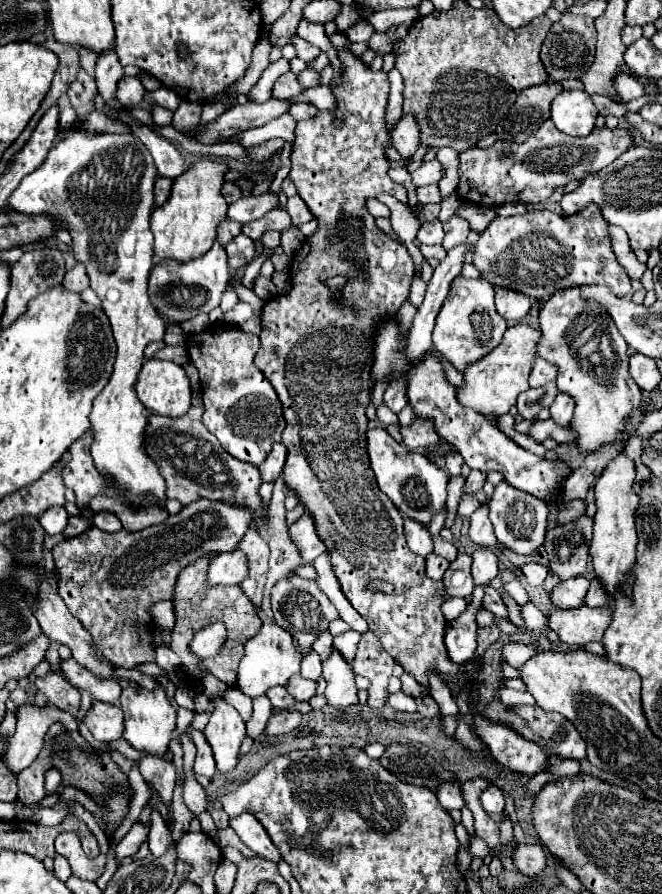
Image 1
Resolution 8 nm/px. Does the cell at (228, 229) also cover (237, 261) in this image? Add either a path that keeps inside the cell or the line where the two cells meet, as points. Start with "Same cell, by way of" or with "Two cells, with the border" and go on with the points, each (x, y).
Two cells, with the border (223, 245), (227, 244), (229, 241), (232, 241), (233, 237), (237, 237), (237, 235), (240, 235), (242, 232)

